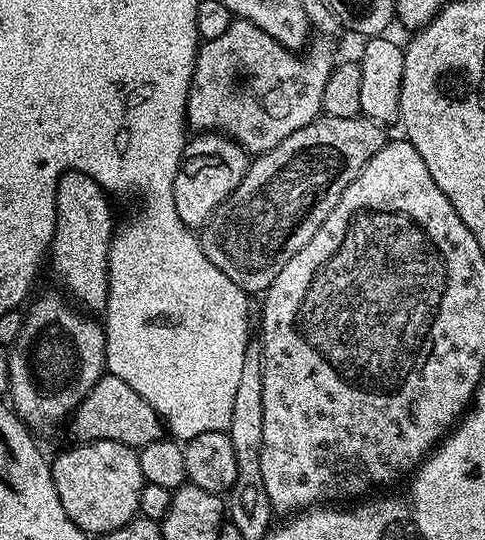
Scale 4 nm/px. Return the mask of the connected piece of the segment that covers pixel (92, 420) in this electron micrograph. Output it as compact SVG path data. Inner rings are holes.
M103 374L88 390L88 394L80 402L80 406L69 417L70 432L75 436L78 444L91 444L97 440L108 442L120 442L124 446L135 450L148 446L148 442L156 442L163 439L164 421L158 412L128 382L120 378Z

